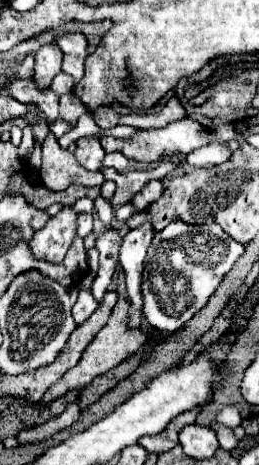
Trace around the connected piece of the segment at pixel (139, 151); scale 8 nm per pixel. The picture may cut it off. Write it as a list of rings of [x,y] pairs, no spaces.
[[[179,119],[163,129],[149,129],[149,131],[141,131],[129,139],[115,139],[115,137],[101,137],[101,145],[107,153],[113,151],[123,151],[129,159],[137,159],[141,163],[153,163],[153,161],[161,161],[163,157],[171,157],[171,155],[187,155],[193,149],[199,149],[203,145],[207,145],[207,139],[201,133],[201,125],[191,121],[191,119]]]

